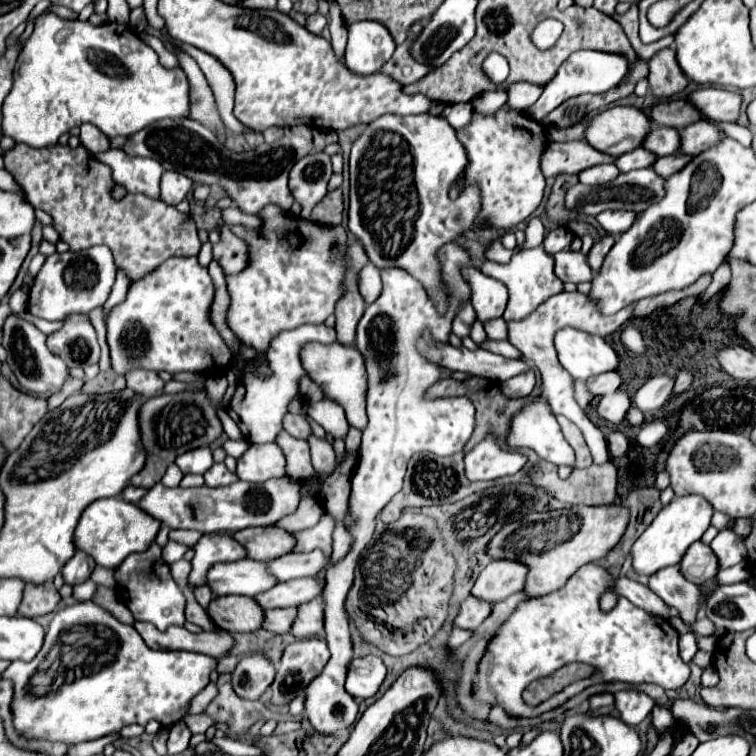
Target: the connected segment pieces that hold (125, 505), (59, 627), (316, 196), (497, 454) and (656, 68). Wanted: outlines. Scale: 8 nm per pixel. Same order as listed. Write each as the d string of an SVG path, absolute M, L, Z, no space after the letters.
M100 498L84 510L78 528L74 532L74 544L76 548L90 554L98 566L114 570L132 552L146 552L150 544L156 540L160 528L162 522L152 518L142 508L138 508L138 504L126 502L122 498Z
M78 602L56 612L36 658L32 662L12 662L2 672L2 680L12 680L14 684L12 722L18 734L70 746L120 732L128 724L144 726L146 722L156 720L162 726L168 726L180 720L188 712L192 698L208 686L216 666L218 662L204 654L152 650L144 644L134 626L122 624L94 602Z
M314 152L296 162L290 172L290 192L294 200L302 206L299 218L311 220L312 208L328 192L328 180L332 176L330 156L324 152Z
M488 434L484 442L476 444L464 458L466 476L470 480L496 480L516 474L526 462L528 458L524 454L502 448L494 434Z
M664 48L650 58L648 82L650 92L656 98L670 98L688 86L684 72L676 64L676 54L672 48Z

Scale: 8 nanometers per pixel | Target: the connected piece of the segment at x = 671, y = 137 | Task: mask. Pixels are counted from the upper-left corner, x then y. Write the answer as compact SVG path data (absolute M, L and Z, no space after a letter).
M654 124L642 146L658 156L668 156L680 150L680 132L676 128L664 128Z

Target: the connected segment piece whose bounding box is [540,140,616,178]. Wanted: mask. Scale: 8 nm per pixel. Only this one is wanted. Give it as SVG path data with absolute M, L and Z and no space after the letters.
M584 140L580 142L564 142L564 144L558 144L558 142L552 142L542 160L540 160L540 166L542 166L542 172L544 176L558 176L558 174L580 174L584 168L592 168L596 164L614 164L616 158L608 156L608 154L600 154L596 152L590 144L584 144Z

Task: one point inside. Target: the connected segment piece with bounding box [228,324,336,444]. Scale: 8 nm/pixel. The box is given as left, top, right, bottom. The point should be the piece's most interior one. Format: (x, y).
(260, 402)

